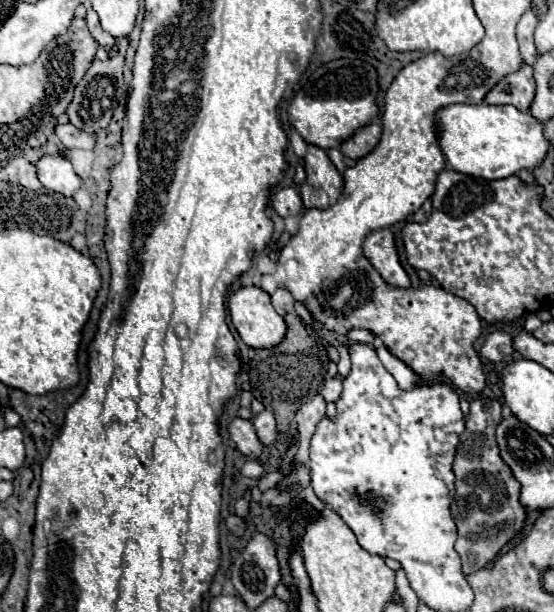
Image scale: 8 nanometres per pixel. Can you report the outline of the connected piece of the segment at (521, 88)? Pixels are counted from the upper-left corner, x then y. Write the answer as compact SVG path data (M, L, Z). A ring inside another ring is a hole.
M524 64L518 72L502 78L486 96L488 104L512 104L518 110L528 112L534 100L534 78L532 68Z

